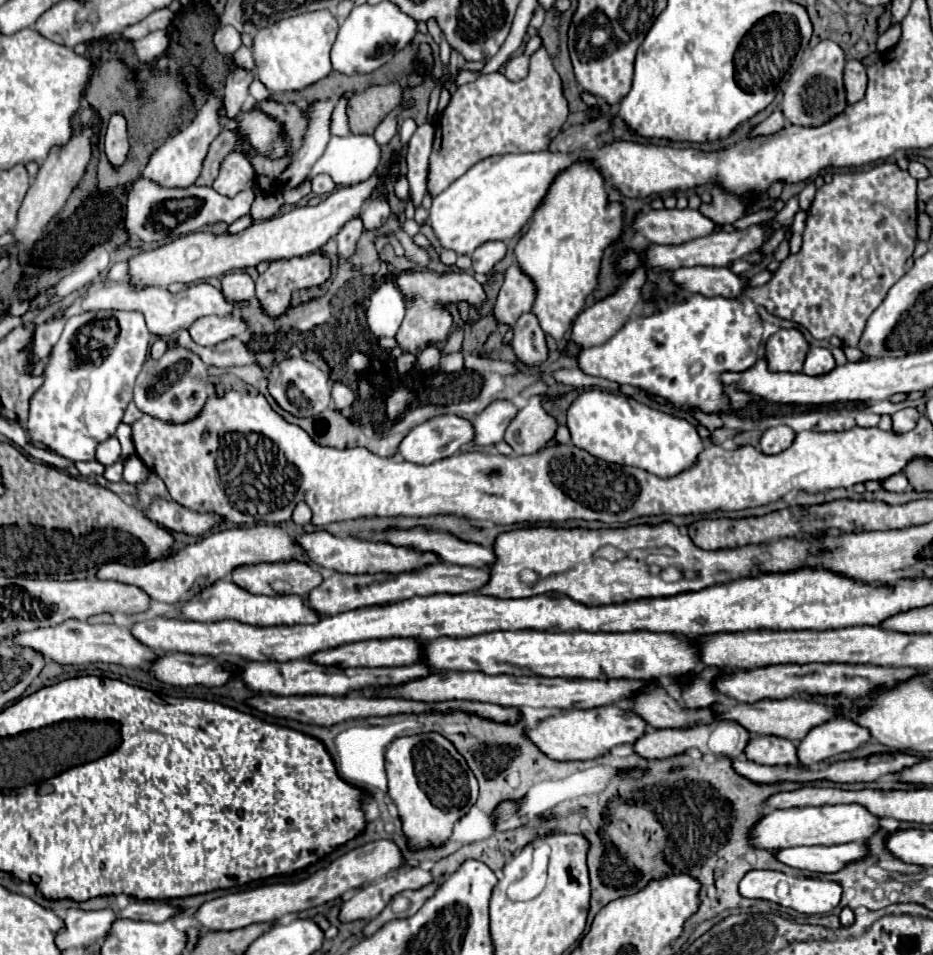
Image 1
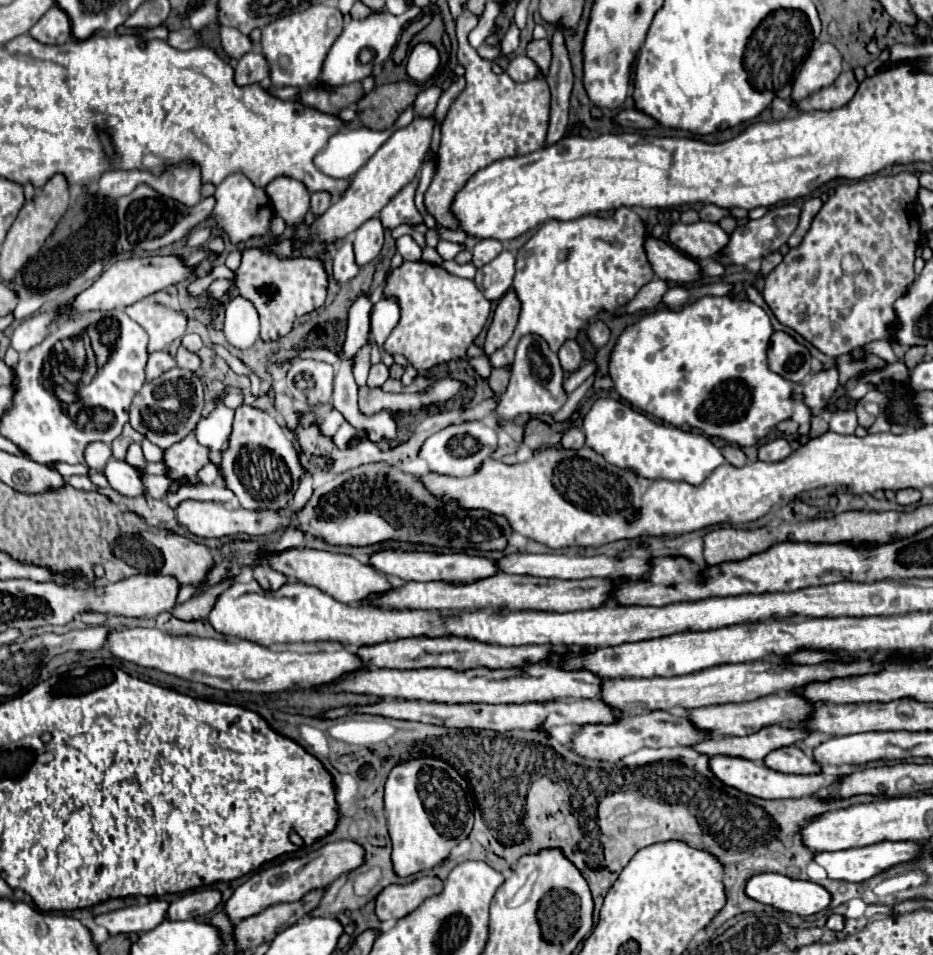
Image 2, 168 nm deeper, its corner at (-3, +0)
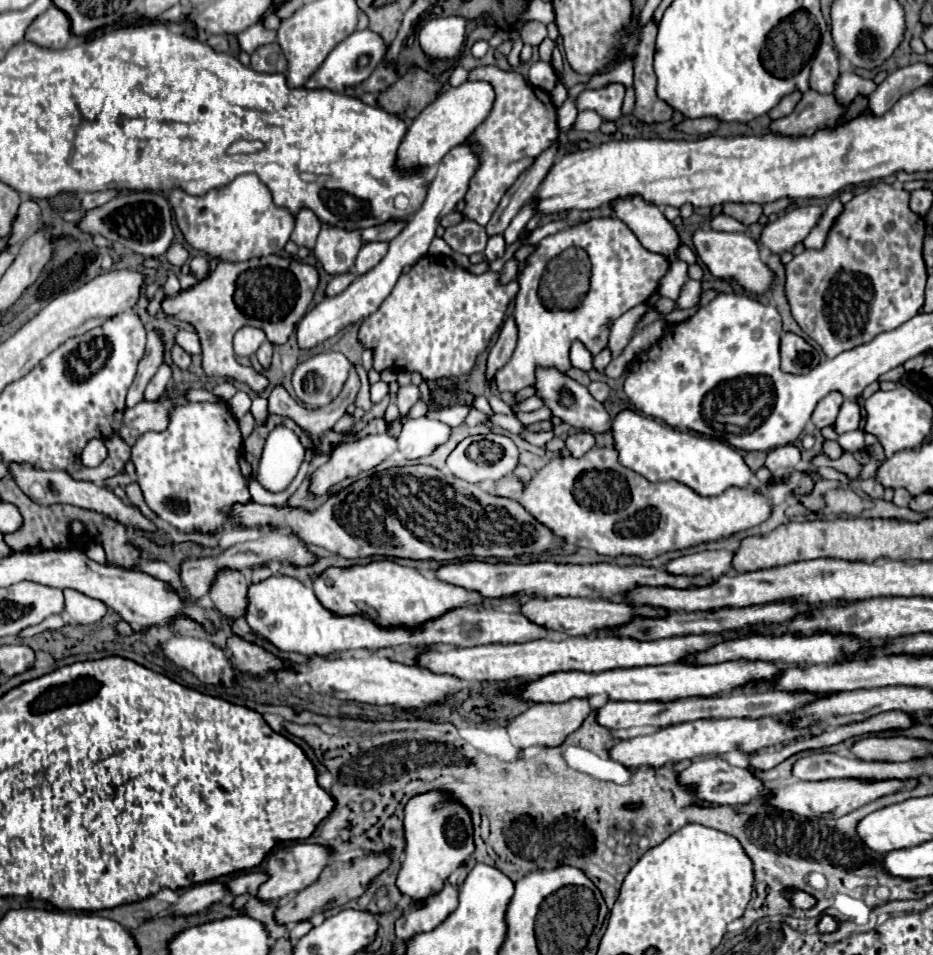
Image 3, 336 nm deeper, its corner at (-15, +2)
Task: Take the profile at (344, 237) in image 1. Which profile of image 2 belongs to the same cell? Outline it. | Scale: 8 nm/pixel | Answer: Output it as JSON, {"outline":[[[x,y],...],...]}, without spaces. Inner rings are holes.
{"outline":[[[344,240],[334,254],[334,278],[338,282],[348,282],[358,274],[358,264],[354,260],[354,246],[350,240]]]}

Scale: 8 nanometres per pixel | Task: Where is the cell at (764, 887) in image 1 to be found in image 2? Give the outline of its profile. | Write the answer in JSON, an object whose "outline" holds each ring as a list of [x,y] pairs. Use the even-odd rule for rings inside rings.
{"outline":[[[776,872],[752,876],[746,882],[744,892],[756,902],[800,916],[818,914],[832,902],[832,894],[824,886],[808,880],[794,880]]]}

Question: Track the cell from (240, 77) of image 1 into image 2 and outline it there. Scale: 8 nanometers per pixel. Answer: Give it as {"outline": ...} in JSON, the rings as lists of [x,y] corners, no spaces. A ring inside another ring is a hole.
{"outline":[[[248,52],[238,60],[234,80],[238,86],[250,86],[260,84],[264,78],[268,78],[268,62],[262,54]]]}

